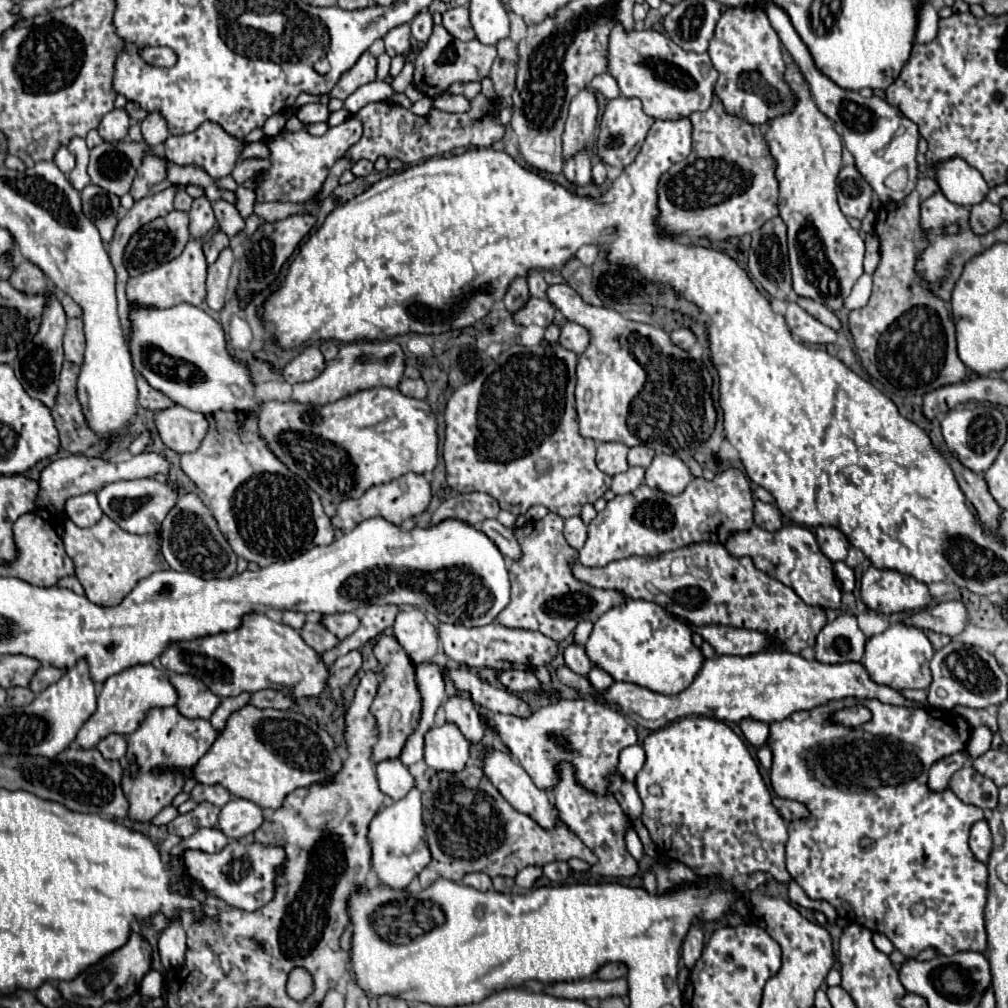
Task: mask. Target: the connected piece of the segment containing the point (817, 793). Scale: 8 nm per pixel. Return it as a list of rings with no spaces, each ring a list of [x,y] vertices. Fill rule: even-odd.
[[[844,698],[844,700],[832,700],[828,704],[816,706],[812,710],[804,710],[804,712],[794,712],[792,716],[788,716],[782,722],[772,722],[770,724],[770,736],[768,736],[768,746],[774,754],[774,762],[772,762],[772,788],[780,798],[788,798],[788,800],[796,800],[800,804],[804,804],[810,812],[810,816],[790,822],[788,826],[788,842],[786,842],[786,868],[792,876],[792,880],[808,894],[808,898],[812,900],[826,900],[830,902],[838,916],[846,922],[854,922],[860,926],[866,926],[872,932],[880,932],[884,936],[888,936],[888,940],[894,944],[896,950],[900,950],[904,956],[914,958],[918,956],[922,950],[926,948],[936,948],[938,954],[944,956],[952,956],[956,952],[986,952],[986,926],[984,926],[984,906],[986,906],[986,880],[988,880],[988,870],[986,864],[982,864],[970,850],[968,844],[968,834],[970,834],[970,826],[976,820],[984,818],[982,809],[965,804],[950,789],[942,793],[934,793],[928,788],[928,772],[934,766],[934,762],[956,754],[960,750],[966,748],[970,740],[970,724],[958,716],[952,710],[926,710],[926,708],[902,708],[902,706],[892,706],[892,704],[882,704],[878,700],[858,700],[858,698]],[[862,704],[872,712],[872,720],[866,726],[860,726],[858,730],[848,730],[844,726],[826,726],[826,722],[822,722],[822,718],[826,718],[826,714],[830,714],[830,710],[840,710],[846,706],[856,706]],[[862,838],[870,838],[872,844],[868,848],[864,848],[860,844]]]

